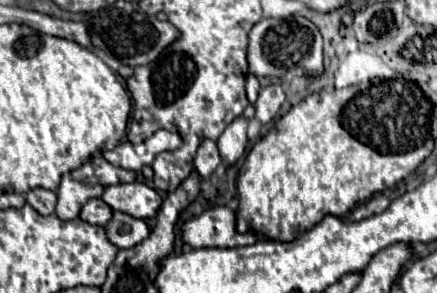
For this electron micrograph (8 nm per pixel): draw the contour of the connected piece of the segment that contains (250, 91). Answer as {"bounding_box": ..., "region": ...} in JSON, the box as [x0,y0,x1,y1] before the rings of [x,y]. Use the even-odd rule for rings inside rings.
{"bounding_box":[246,73,261,104],"region":[[[249,73],[246,77],[246,94],[251,104],[255,103],[261,90],[259,81],[254,74]]]}

